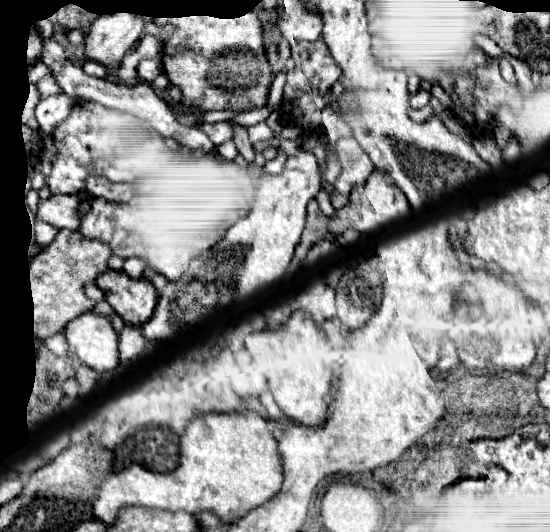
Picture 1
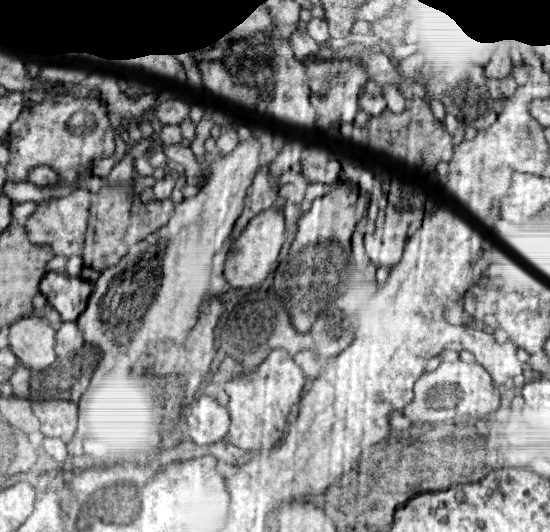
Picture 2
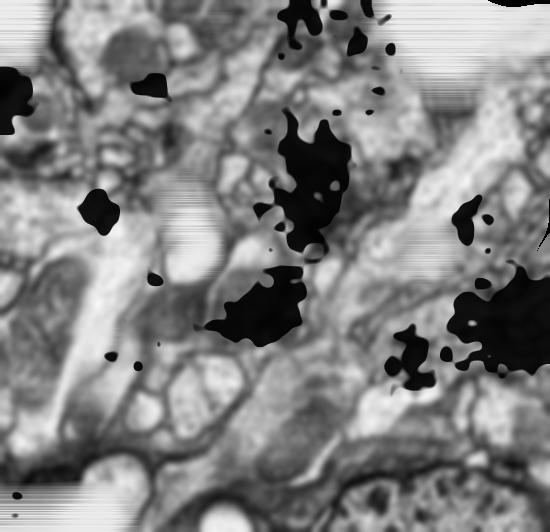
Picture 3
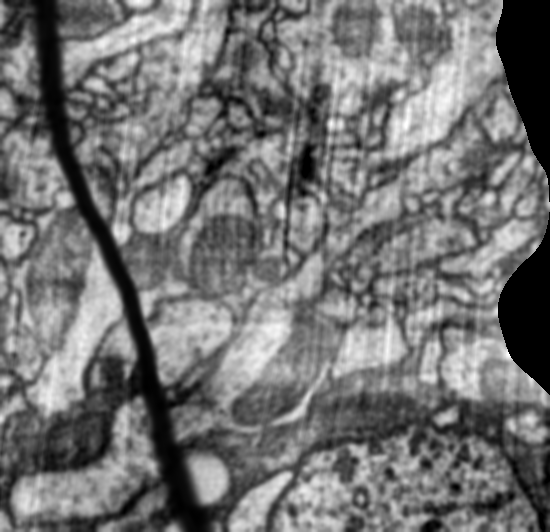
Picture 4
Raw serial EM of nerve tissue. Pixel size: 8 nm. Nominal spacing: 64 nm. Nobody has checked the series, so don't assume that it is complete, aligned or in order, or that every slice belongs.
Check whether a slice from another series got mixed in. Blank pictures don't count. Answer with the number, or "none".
none

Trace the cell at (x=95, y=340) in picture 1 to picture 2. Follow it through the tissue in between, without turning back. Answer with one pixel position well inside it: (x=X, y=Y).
(x=33, y=340)

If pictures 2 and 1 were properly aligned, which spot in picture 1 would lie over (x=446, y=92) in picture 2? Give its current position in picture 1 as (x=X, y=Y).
(x=506, y=36)

